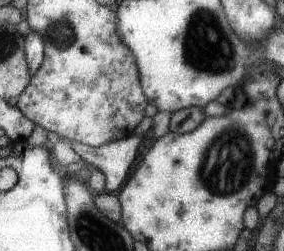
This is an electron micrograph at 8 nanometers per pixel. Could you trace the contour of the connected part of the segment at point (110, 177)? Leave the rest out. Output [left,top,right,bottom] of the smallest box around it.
[71,134,142,193]

